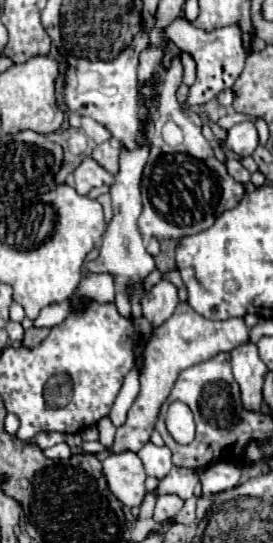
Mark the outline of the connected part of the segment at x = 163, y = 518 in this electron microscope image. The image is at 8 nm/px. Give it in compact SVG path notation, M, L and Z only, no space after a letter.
M166 494L166 496L160 496L156 500L156 508L154 508L154 520L156 522L168 522L172 520L180 508L184 506L184 500L180 496L174 496L174 494Z

